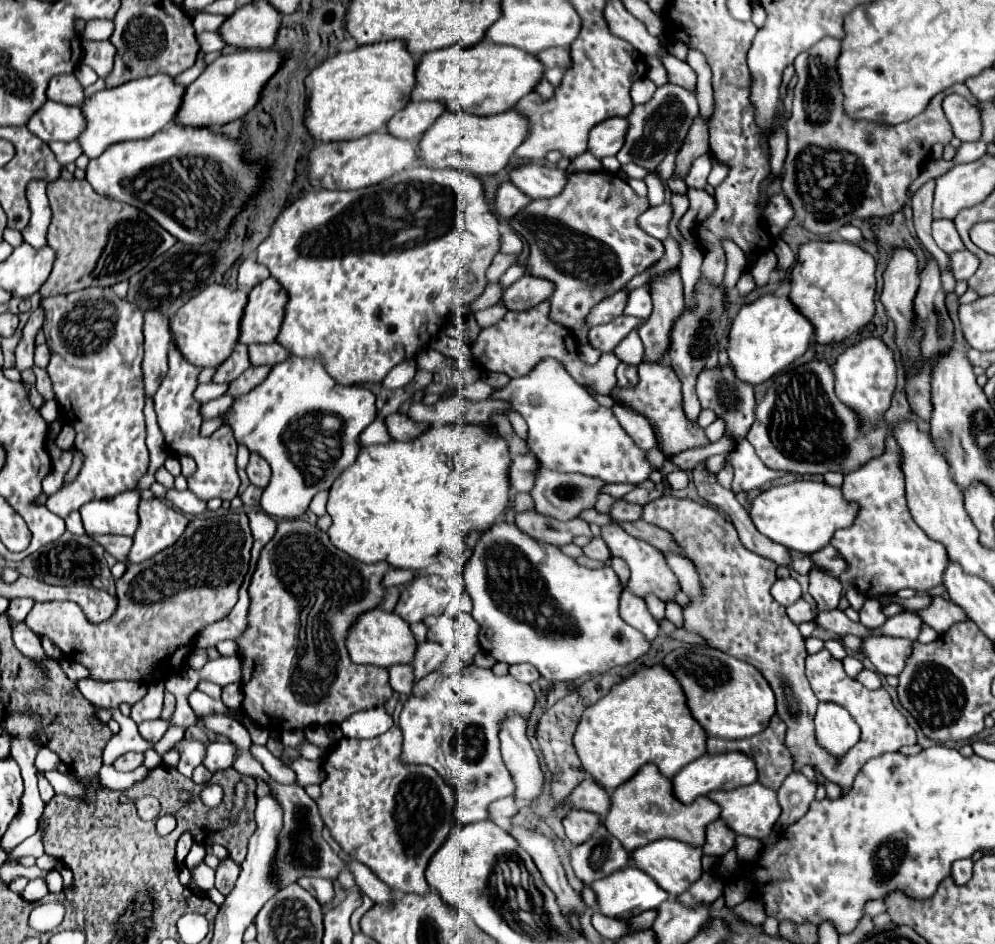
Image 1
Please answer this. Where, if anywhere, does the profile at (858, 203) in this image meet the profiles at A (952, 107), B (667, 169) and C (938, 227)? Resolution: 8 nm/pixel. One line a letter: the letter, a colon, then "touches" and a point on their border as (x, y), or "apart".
A: touches (945, 114)
B: apart
C: apart

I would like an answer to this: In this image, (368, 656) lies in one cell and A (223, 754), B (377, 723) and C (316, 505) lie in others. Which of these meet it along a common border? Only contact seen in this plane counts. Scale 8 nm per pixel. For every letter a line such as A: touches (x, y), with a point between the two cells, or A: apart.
A: apart
B: apart
C: apart

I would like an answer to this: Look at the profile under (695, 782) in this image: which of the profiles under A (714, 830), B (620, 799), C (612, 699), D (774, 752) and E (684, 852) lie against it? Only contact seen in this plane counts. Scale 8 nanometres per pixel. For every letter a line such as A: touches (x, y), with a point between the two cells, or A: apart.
A: apart
B: touches (679, 800)
C: touches (687, 764)
D: touches (727, 751)
E: apart

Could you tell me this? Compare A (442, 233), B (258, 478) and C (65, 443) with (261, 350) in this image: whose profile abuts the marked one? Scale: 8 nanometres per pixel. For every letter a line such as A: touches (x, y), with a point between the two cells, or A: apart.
A: touches (285, 346)
B: apart
C: apart

